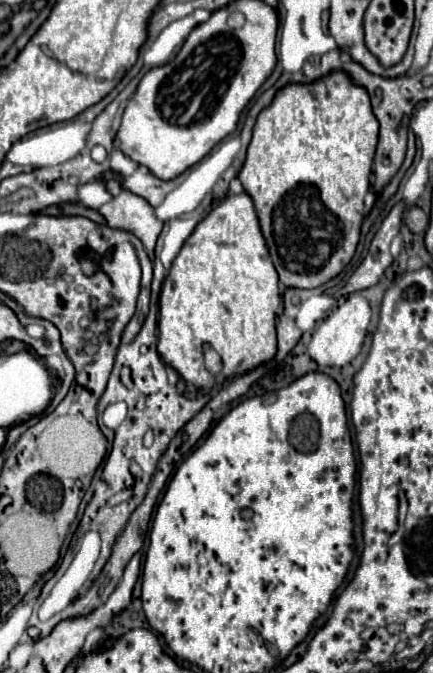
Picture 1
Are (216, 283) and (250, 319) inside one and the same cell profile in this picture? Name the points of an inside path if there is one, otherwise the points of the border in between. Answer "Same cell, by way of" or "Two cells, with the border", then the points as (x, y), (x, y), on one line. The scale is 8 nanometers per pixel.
Same cell, by way of (239, 294)

